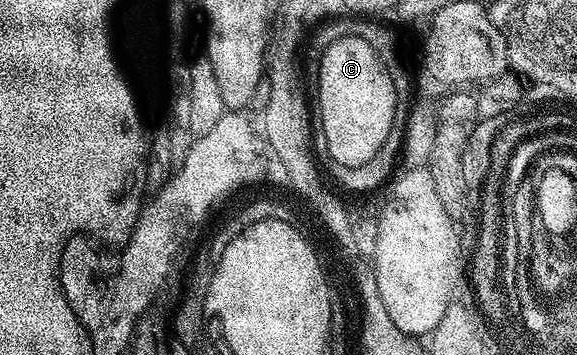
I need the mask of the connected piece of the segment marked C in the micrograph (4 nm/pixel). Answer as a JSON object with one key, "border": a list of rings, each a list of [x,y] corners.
{"border":[[[339,36],[332,46],[321,53],[322,65],[318,68],[318,108],[322,111],[322,136],[326,139],[326,148],[336,163],[343,169],[358,170],[371,160],[391,139],[394,132],[394,115],[396,114],[396,90],[394,80],[387,65],[378,56],[377,49],[359,36]]]}

